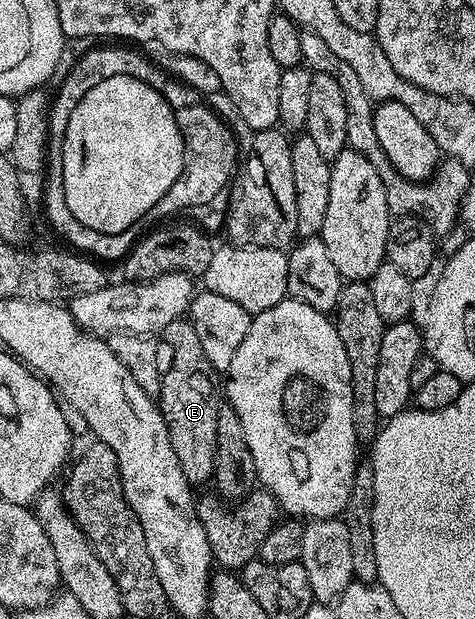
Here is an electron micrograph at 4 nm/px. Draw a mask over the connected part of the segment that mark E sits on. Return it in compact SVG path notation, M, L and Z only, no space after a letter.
M181 318L170 322L162 333L162 339L172 347L172 361L167 361L160 377L158 403L160 412L170 434L170 446L178 454L182 474L189 484L199 486L216 475L216 447L218 446L218 414L222 407L222 396L216 393L218 373L210 366L210 358L202 351L198 333L192 321Z

